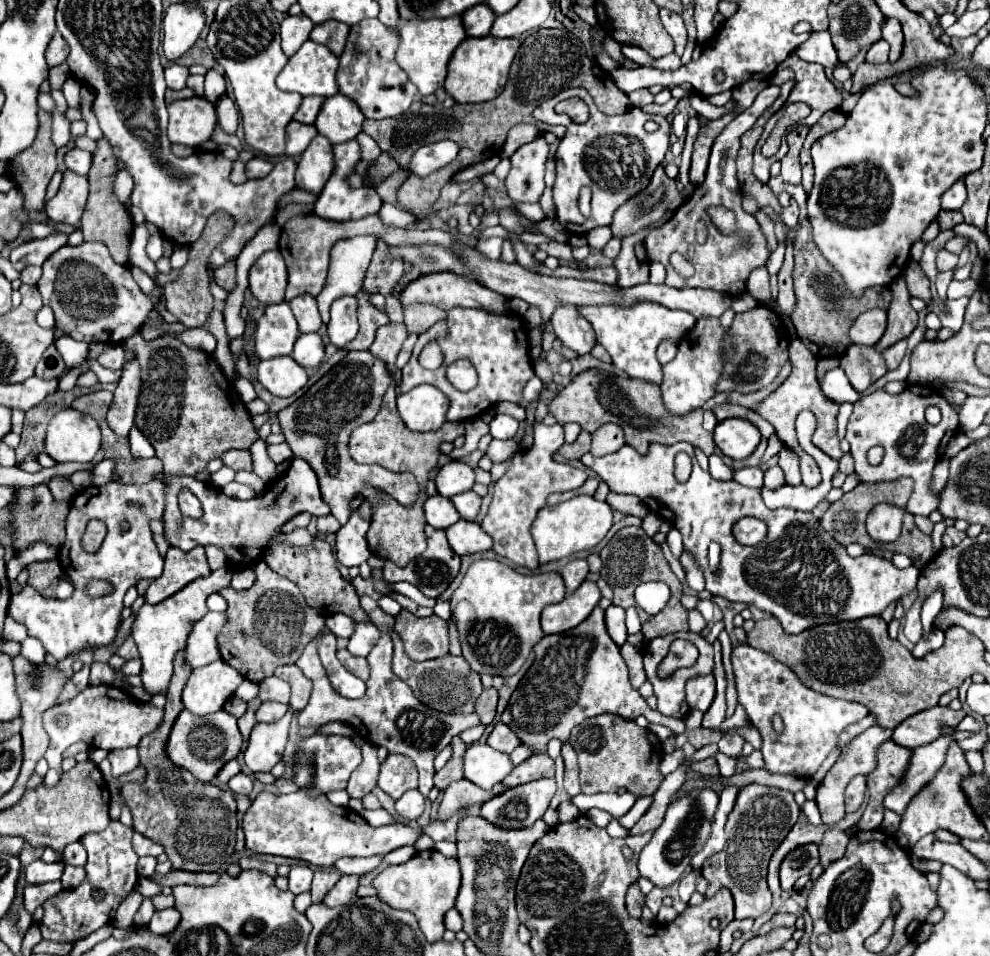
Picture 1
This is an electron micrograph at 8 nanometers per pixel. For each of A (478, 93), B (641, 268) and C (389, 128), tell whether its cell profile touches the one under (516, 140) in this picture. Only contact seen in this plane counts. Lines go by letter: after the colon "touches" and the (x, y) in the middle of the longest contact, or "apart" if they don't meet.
A: apart
B: apart
C: touches (514, 126)

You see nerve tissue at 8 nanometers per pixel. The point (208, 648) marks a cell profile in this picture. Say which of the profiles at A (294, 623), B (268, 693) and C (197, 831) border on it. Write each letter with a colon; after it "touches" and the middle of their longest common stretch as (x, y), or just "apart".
A: touches (220, 632)
B: apart
C: touches (186, 660)

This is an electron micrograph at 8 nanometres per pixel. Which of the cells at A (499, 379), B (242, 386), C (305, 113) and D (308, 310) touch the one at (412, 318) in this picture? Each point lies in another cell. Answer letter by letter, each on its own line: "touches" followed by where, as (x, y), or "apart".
A: touches (433, 324)
B: apart
C: apart
D: apart

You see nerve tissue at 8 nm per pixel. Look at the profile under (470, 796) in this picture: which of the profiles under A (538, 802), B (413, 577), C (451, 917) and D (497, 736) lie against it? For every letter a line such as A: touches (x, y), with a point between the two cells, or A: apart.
A: touches (492, 796)
B: apart
C: apart
D: apart

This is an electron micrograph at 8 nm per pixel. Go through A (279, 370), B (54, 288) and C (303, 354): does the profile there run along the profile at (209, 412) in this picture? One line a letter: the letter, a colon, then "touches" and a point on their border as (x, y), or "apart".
A: apart
B: touches (129, 335)
C: apart

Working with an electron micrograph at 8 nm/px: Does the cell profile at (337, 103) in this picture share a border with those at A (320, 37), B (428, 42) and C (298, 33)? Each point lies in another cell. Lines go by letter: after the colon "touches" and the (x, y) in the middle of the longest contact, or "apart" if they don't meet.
A: apart
B: apart
C: apart

